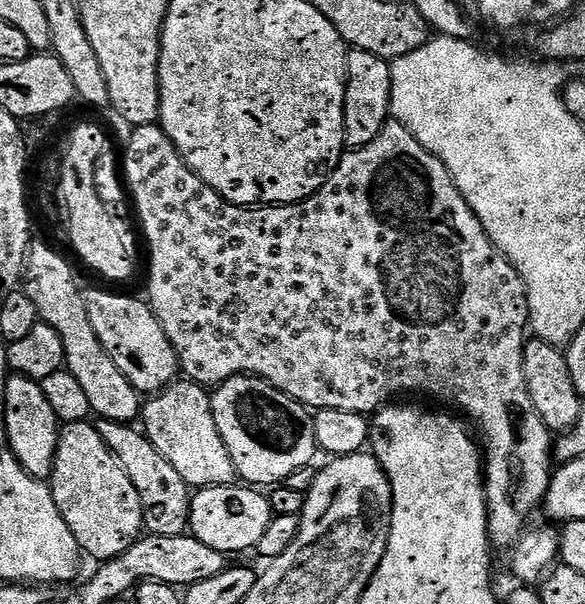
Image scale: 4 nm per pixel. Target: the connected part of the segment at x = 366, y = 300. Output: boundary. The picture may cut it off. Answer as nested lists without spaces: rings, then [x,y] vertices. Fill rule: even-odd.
[[[389,122],[385,124],[384,129],[378,134],[378,138],[374,138],[374,142],[370,142],[361,148],[354,148],[345,151],[340,158],[340,165],[328,175],[328,180],[320,187],[312,196],[308,196],[304,200],[298,201],[296,204],[277,204],[275,206],[245,206],[235,204],[226,198],[222,198],[222,194],[218,194],[218,190],[214,190],[210,186],[206,186],[206,182],[202,182],[202,178],[198,178],[198,174],[194,174],[194,170],[190,170],[190,166],[186,166],[186,162],[178,154],[178,150],[174,146],[174,142],[170,142],[170,138],[160,127],[159,123],[147,124],[146,126],[138,126],[129,131],[128,145],[124,148],[124,176],[128,179],[128,188],[132,191],[132,200],[136,203],[136,212],[140,215],[140,224],[144,227],[144,236],[142,232],[142,240],[148,243],[148,296],[146,295],[146,303],[152,308],[152,313],[158,318],[158,322],[162,322],[162,330],[166,330],[166,338],[170,338],[170,342],[176,351],[176,357],[180,359],[180,372],[193,384],[202,384],[205,386],[215,386],[226,382],[235,376],[262,376],[270,381],[275,388],[282,390],[286,394],[290,394],[290,398],[294,398],[298,403],[304,405],[309,410],[319,410],[329,408],[330,410],[350,410],[351,412],[363,412],[365,414],[375,414],[385,407],[395,396],[400,396],[403,392],[417,392],[420,396],[429,396],[432,400],[437,400],[440,404],[449,404],[457,413],[465,412],[470,419],[476,423],[478,431],[484,435],[484,444],[482,440],[482,475],[484,478],[484,501],[488,507],[488,539],[497,549],[512,548],[512,572],[517,576],[519,583],[524,586],[532,586],[537,583],[557,563],[560,554],[560,534],[555,527],[552,528],[532,528],[529,532],[524,532],[520,536],[520,531],[524,528],[524,523],[528,520],[528,515],[532,511],[539,509],[544,503],[544,495],[548,489],[548,484],[552,480],[554,468],[554,436],[549,432],[548,428],[542,422],[542,418],[534,410],[534,402],[530,402],[530,394],[526,390],[526,374],[522,374],[522,354],[524,353],[524,345],[526,343],[526,333],[529,331],[528,322],[528,295],[526,294],[526,286],[522,282],[522,278],[518,274],[518,270],[514,270],[514,266],[502,255],[494,246],[494,242],[490,242],[490,238],[486,234],[486,230],[482,226],[482,222],[478,222],[478,218],[474,214],[474,210],[470,210],[470,206],[466,202],[466,198],[462,198],[462,194],[458,190],[458,186],[454,182],[454,178],[450,178],[450,174],[446,170],[446,166],[442,166],[442,162],[438,162],[438,158],[434,158],[434,154],[430,154],[430,150],[426,150],[426,146],[422,146],[422,142],[418,142],[418,138],[414,138],[414,134],[410,134],[410,130],[406,130],[406,126]]]

